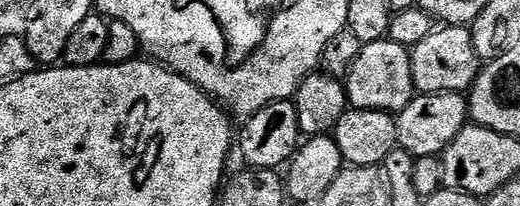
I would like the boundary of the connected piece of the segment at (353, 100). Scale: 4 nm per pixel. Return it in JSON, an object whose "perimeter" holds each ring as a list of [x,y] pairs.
{"perimeter":[[[389,40],[365,43],[352,68],[344,75],[346,101],[355,110],[399,112],[416,95],[412,76],[411,51]]]}

